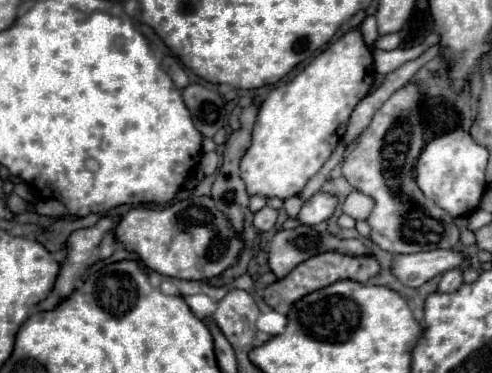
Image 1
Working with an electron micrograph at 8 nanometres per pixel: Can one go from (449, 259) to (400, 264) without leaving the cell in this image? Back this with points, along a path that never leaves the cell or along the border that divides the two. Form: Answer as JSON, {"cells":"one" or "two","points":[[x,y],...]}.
{"cells":"one","points":[[424,265]]}

